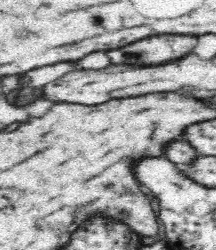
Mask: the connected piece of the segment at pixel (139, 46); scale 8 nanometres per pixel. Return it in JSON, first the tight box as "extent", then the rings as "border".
{"extent":[104,36,196,68],"border":[[[158,36],[150,40],[138,40],[118,50],[108,50],[104,54],[112,60],[112,64],[128,64],[134,68],[144,68],[178,60],[190,54],[192,46],[196,46],[194,36]]]}

